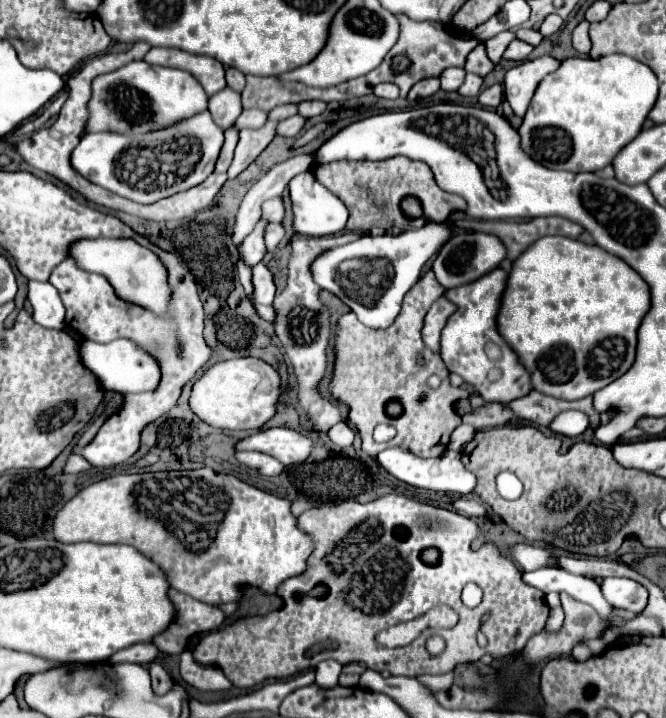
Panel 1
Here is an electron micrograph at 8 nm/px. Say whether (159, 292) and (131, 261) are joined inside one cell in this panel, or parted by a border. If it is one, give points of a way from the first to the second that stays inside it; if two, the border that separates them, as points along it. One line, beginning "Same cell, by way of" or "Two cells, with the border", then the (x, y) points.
Same cell, by way of (143, 278)

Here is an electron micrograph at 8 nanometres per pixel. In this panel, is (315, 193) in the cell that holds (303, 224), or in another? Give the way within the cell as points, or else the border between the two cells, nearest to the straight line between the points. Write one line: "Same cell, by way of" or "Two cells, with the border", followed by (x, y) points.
Same cell, by way of (305, 225), (319, 203)

